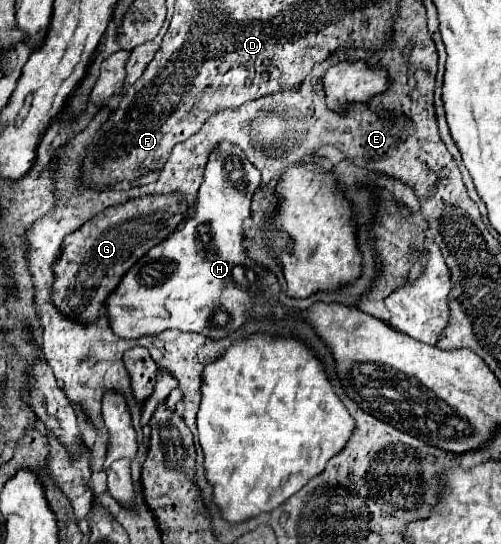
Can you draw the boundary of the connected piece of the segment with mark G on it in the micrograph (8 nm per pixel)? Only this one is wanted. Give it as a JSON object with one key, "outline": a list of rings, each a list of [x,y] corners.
{"outline":[[[174,194],[142,196],[100,212],[64,240],[64,254],[56,264],[54,304],[80,322],[96,320],[108,294],[116,290],[130,266],[176,230],[186,216],[188,204]]]}

